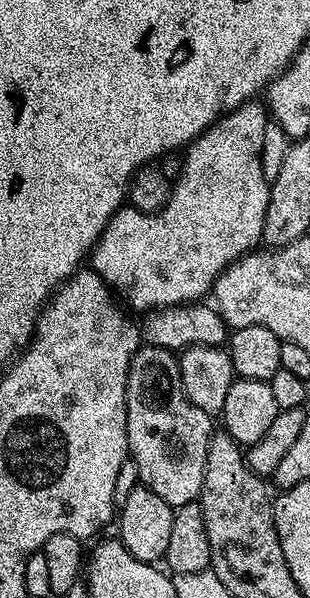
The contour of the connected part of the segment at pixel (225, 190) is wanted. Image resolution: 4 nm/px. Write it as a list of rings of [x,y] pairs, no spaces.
[[[249,101],[246,103],[243,103],[240,107],[233,107],[231,110],[229,110],[227,113],[220,116],[219,119],[216,120],[215,123],[211,123],[211,125],[204,130],[198,138],[193,139],[191,143],[188,144],[186,150],[183,152],[184,155],[184,172],[181,173],[180,176],[177,177],[177,179],[174,179],[174,182],[171,184],[170,187],[170,194],[168,196],[168,203],[166,206],[163,207],[160,211],[140,211],[137,207],[131,206],[131,205],[124,205],[121,206],[120,210],[116,212],[115,215],[113,215],[112,220],[106,224],[104,227],[104,231],[100,234],[100,238],[97,239],[95,247],[92,248],[90,252],[90,267],[91,270],[96,271],[99,273],[99,275],[108,282],[109,287],[115,289],[121,296],[122,294],[125,295],[126,298],[128,298],[127,306],[131,308],[133,307],[136,311],[144,311],[143,313],[151,312],[153,309],[159,309],[162,307],[178,307],[181,305],[187,305],[193,301],[200,301],[203,300],[205,297],[204,294],[211,292],[213,290],[214,284],[216,282],[216,279],[218,276],[228,268],[229,265],[231,265],[232,262],[235,261],[235,259],[240,259],[244,255],[247,255],[249,251],[253,250],[263,240],[264,237],[264,222],[266,221],[266,209],[268,208],[268,189],[270,186],[270,179],[269,176],[264,176],[264,163],[262,160],[260,160],[260,154],[264,151],[264,130],[267,129],[269,123],[270,127],[270,115],[269,112],[266,110],[265,104],[260,101]]]

